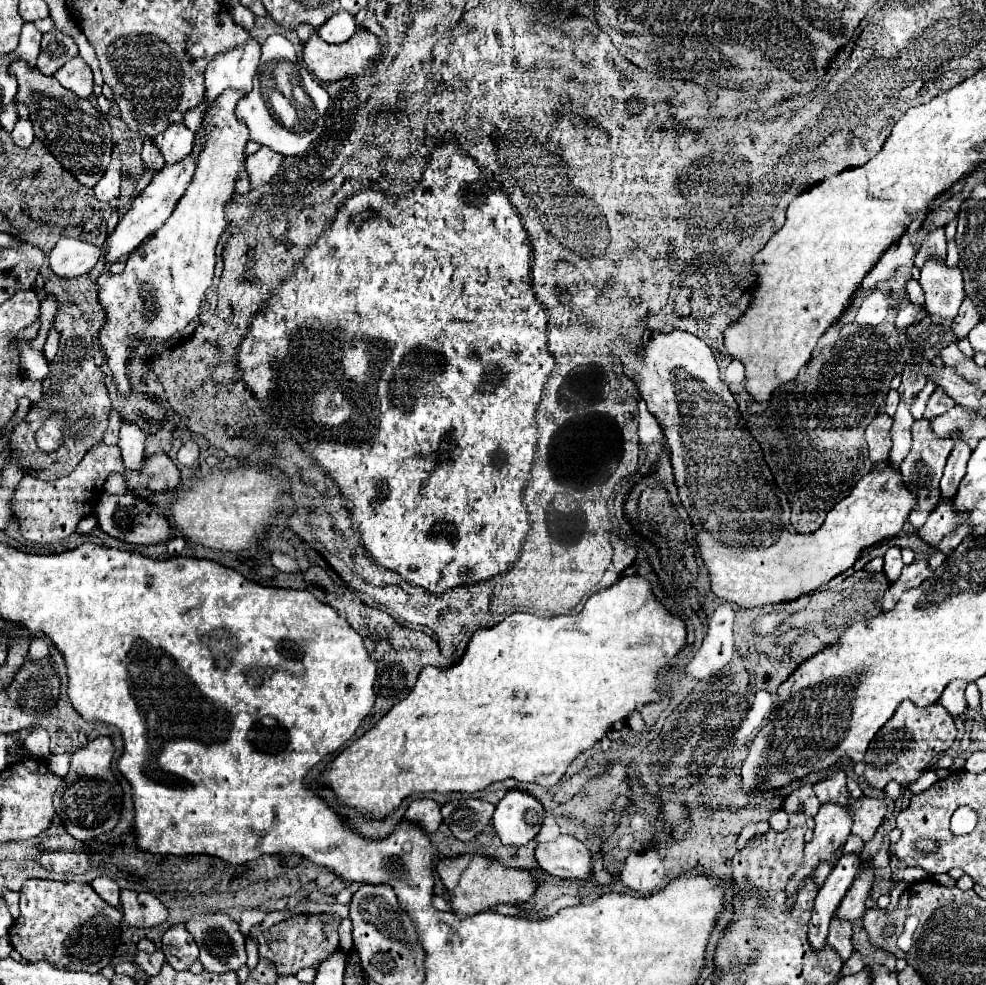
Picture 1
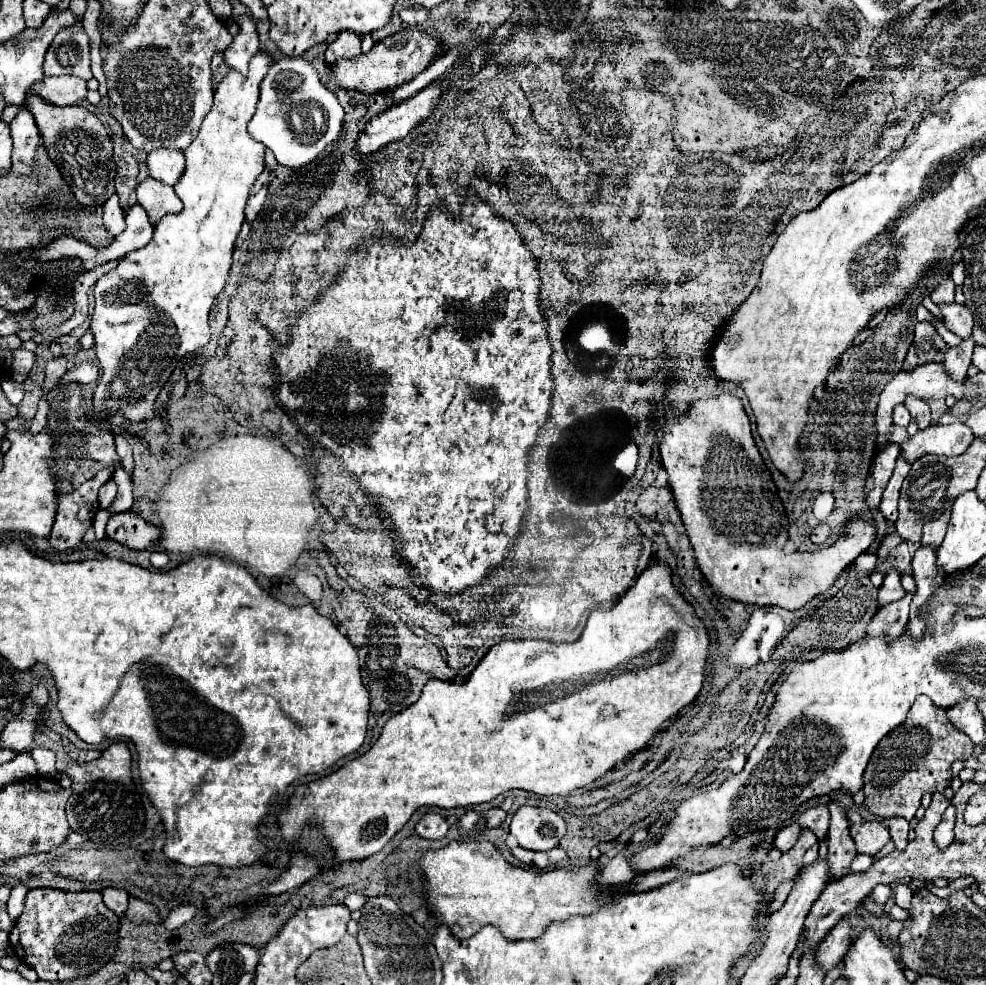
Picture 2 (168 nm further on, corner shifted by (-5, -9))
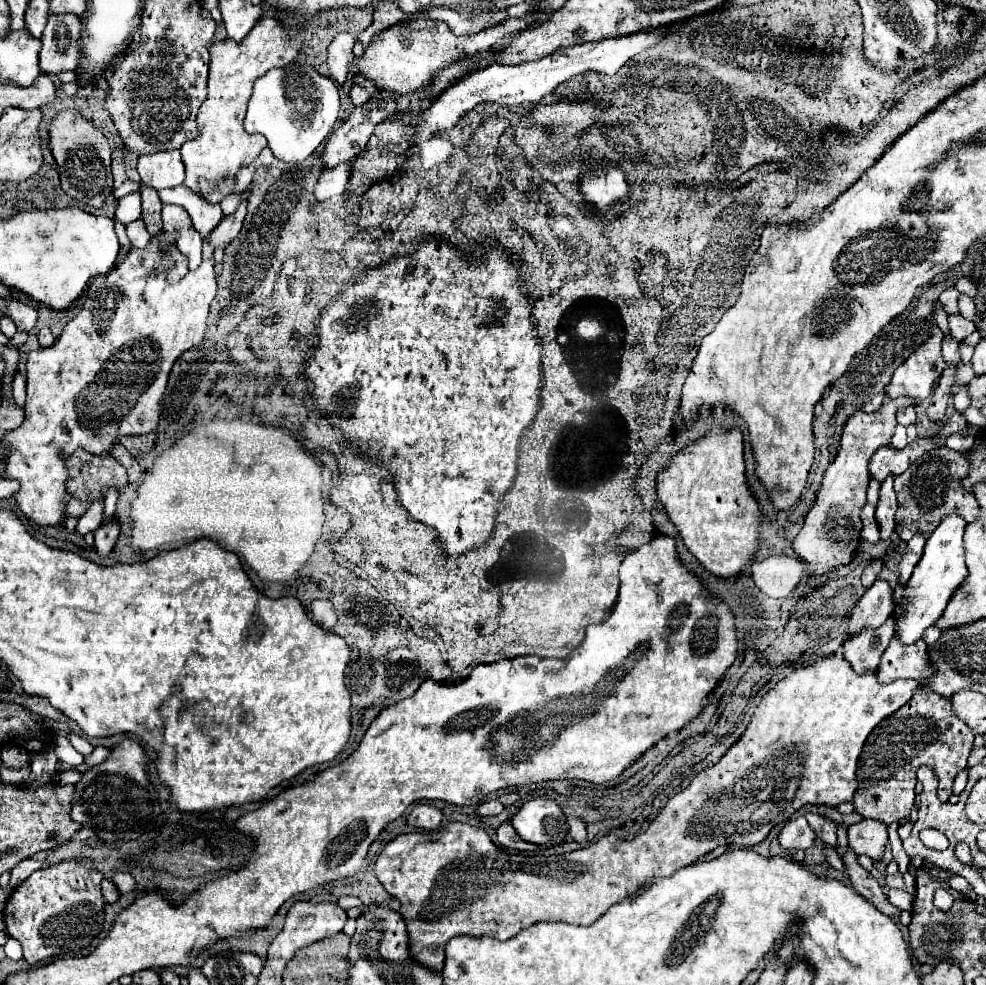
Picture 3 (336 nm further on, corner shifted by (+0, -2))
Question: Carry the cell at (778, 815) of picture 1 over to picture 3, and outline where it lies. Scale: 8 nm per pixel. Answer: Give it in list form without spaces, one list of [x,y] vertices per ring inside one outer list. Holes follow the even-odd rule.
[[[802,815],[792,817],[790,821],[786,821],[786,825],[782,827],[782,831],[778,833],[778,843],[782,849],[794,851],[794,849],[808,849],[814,843],[816,835],[810,829],[810,825],[806,823],[806,819]]]

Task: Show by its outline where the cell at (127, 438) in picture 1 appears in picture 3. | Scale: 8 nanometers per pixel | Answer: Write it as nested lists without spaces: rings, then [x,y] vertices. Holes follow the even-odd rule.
[[[94,501],[90,505],[90,509],[78,519],[78,525],[76,525],[76,531],[80,535],[86,535],[86,533],[92,533],[96,531],[100,525],[102,525],[102,513],[104,513],[104,503],[102,501]]]

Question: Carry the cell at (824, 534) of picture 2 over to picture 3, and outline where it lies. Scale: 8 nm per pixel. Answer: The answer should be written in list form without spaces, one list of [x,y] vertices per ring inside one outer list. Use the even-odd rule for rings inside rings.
[[[884,391],[884,401],[878,411],[874,413],[854,413],[852,419],[848,419],[844,431],[842,431],[842,447],[836,455],[836,459],[828,465],[822,487],[818,491],[816,503],[812,511],[806,515],[802,531],[792,541],[794,551],[802,561],[810,565],[810,575],[822,575],[830,571],[836,565],[844,565],[850,561],[852,553],[856,551],[860,543],[860,511],[866,503],[866,487],[870,481],[870,457],[874,451],[882,445],[888,445],[894,429],[896,429],[896,411],[900,407],[910,407],[912,397],[896,397],[892,399]]]

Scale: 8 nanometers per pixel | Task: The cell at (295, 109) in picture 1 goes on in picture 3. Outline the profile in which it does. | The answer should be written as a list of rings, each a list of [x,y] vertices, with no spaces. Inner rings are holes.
[[[294,61],[282,69],[270,69],[254,83],[254,93],[248,101],[244,129],[260,133],[268,139],[274,157],[286,163],[302,163],[332,131],[340,111],[338,87],[332,79],[320,75],[314,67]]]

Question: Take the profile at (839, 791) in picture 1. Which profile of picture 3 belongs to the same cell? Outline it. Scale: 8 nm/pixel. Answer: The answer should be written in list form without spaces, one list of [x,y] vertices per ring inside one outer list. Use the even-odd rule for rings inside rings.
[[[848,847],[846,851],[844,851],[844,855],[840,857],[842,859],[842,863],[844,863],[844,867],[846,867],[846,879],[850,881],[850,885],[852,885],[852,889],[858,893],[858,895],[862,895],[862,897],[866,897],[880,913],[884,913],[884,915],[898,915],[900,913],[900,909],[898,907],[894,907],[890,901],[888,901],[888,897],[882,893],[882,887],[878,885],[878,881],[868,873],[868,871],[864,871],[860,865],[858,865],[858,861],[856,861],[856,853]]]

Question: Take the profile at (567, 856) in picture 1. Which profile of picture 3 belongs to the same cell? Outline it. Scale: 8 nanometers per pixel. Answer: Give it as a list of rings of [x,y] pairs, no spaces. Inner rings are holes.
[[[510,823],[500,825],[500,827],[496,829],[496,833],[498,833],[498,843],[500,843],[502,847],[518,849],[518,851],[534,851],[534,849],[538,849],[538,845],[532,845],[532,843],[522,841]]]

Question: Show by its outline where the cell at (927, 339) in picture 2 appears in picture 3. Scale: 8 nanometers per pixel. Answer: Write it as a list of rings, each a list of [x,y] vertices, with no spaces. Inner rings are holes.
[[[930,323],[930,337],[894,371],[886,389],[890,397],[910,395],[918,405],[930,395],[934,381],[944,369],[944,357],[940,351],[942,337],[940,327]]]

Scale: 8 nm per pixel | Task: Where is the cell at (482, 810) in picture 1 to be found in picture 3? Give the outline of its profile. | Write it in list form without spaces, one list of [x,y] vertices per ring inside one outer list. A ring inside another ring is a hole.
[[[484,801],[478,805],[478,817],[492,817],[492,815],[500,815],[504,811],[500,801]]]

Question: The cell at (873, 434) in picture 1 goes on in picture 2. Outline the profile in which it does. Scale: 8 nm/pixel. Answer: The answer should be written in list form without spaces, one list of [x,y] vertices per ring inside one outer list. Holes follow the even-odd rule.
[[[887,444],[881,452],[875,454],[873,460],[873,468],[871,468],[871,478],[873,478],[873,488],[871,492],[867,492],[867,506],[869,510],[877,510],[879,502],[881,502],[881,494],[887,486],[887,480],[893,474],[895,468],[895,460],[899,456],[899,444]]]

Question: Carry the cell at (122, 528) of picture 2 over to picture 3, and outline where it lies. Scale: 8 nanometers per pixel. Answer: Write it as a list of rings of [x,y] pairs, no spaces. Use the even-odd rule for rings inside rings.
[[[108,521],[108,523],[100,525],[94,531],[94,537],[96,537],[94,547],[96,547],[96,551],[100,555],[108,555],[112,551],[112,547],[114,547],[118,535],[120,535],[120,523],[118,521]]]

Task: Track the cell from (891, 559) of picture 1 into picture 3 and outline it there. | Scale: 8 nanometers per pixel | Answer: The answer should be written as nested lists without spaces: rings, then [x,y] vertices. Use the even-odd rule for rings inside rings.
[[[878,579],[870,589],[866,589],[862,599],[854,607],[848,635],[854,635],[864,627],[872,629],[882,625],[892,615],[894,605],[896,605],[896,597],[892,587],[888,585],[888,581]]]

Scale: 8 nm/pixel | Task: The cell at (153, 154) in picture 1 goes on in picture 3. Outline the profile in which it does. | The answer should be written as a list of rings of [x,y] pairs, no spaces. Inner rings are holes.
[[[142,183],[142,221],[146,223],[146,229],[154,235],[162,231],[162,201],[158,199],[158,191]]]

